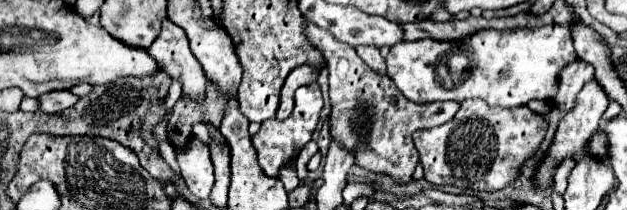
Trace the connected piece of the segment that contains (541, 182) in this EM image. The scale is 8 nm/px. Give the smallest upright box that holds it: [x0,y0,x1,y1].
[535,78,609,188]

